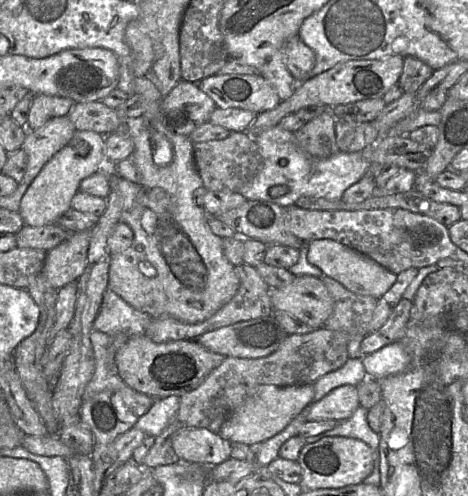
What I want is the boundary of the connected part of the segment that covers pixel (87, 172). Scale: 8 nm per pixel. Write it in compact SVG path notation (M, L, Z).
M76 131L70 142L57 152L43 167L24 193L19 206L25 226L38 227L56 224L63 213L71 208L73 197L80 191L81 182L89 176L99 172L105 166L104 156L105 135L94 131Z

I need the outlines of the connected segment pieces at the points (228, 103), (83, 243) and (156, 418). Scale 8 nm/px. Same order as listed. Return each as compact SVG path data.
M216 74L197 85L222 109L239 108L260 114L281 102L274 87L261 75Z
M90 230L72 233L65 242L47 252L42 270L47 284L52 288L61 288L83 274L90 236Z
M170 396L154 402L151 408L139 418L135 427L147 436L159 436L172 422L180 407L180 398Z

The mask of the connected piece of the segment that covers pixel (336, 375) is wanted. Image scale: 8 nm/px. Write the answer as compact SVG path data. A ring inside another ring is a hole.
M352 357L341 368L329 372L314 382L314 401L324 398L333 389L350 384L358 386L368 377L363 358Z

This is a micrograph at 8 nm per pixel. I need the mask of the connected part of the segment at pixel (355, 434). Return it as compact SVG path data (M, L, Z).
M359 406L353 415L344 421L339 421L339 425L334 429L323 432L323 435L305 437L306 443L313 443L325 436L345 436L362 440L374 451L374 469L371 474L379 471L379 444L380 435L373 431L368 422L366 408Z

